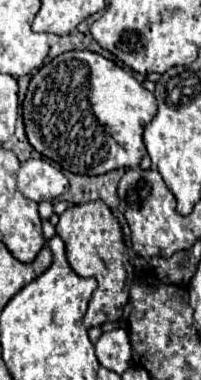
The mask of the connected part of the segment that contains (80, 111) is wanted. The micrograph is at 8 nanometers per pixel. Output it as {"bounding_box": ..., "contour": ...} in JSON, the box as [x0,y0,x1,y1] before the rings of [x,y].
{"bounding_box":[22,50,156,176],"contour":[[[72,50],[56,56],[32,76],[22,110],[34,150],[64,170],[96,176],[140,164],[146,154],[142,132],[156,116],[156,98],[116,62],[90,50]]]}

